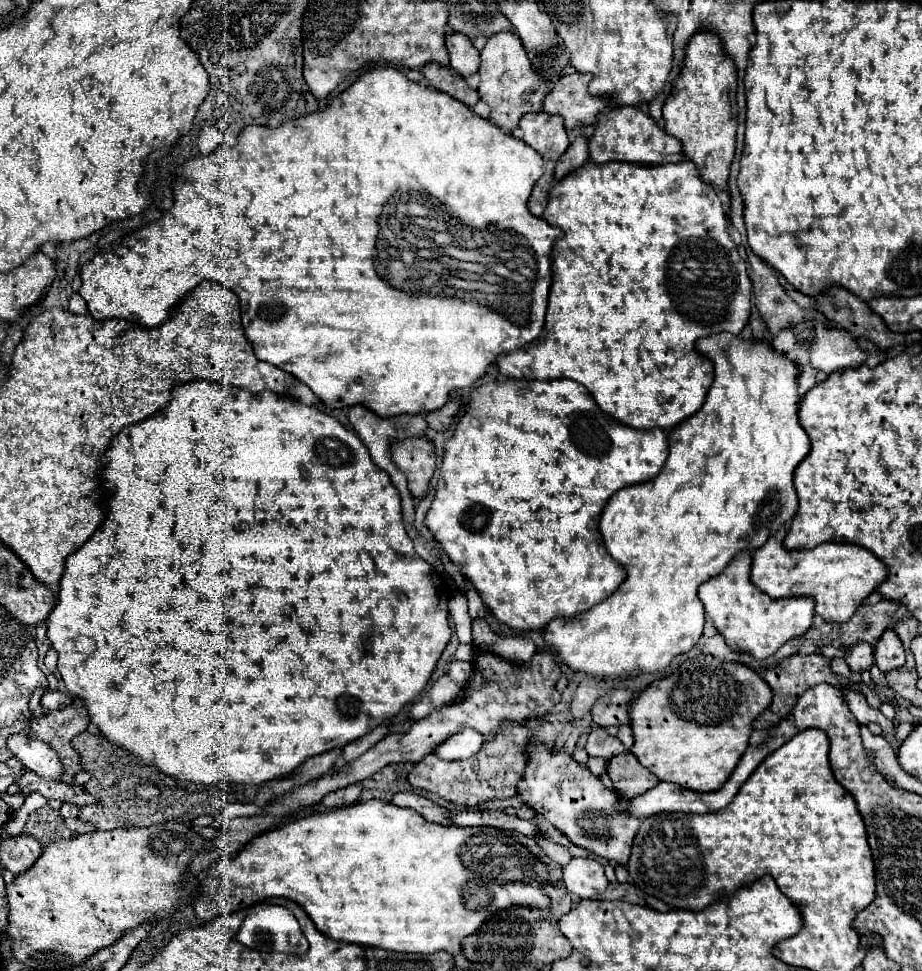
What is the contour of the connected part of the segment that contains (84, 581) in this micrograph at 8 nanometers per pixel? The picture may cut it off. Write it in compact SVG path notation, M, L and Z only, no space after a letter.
M190 381L190 383L178 385L176 389L172 389L172 395L174 397L168 403L168 407L160 409L150 419L120 431L112 439L112 445L106 453L108 465L102 471L104 485L112 493L108 503L106 503L108 517L100 525L100 529L78 551L74 551L68 557L68 561L64 565L64 573L60 579L58 603L52 609L52 613L48 615L48 639L58 653L58 671L66 683L68 693L72 697L82 699L84 705L88 707L92 723L100 727L104 737L108 737L110 743L124 747L140 765L150 765L162 773L168 773L168 775L174 775L174 777L180 777L186 781L194 781L194 783L214 785L220 781L224 781L224 783L232 781L232 783L242 783L242 785L260 785L260 783L272 781L276 777L288 775L308 757L320 755L324 751L332 751L336 747L344 747L344 745L364 737L370 729L374 729L378 725L388 725L392 721L392 717L398 715L406 703L410 703L416 695L422 693L422 689L426 687L442 651L446 649L446 645L452 637L452 629L448 623L448 593L446 593L440 577L436 577L432 565L424 563L424 559L420 559L412 547L412 539L408 537L404 523L402 523L400 493L392 485L390 475L386 471L382 471L380 467L376 467L376 463L370 459L370 453L368 453L366 445L360 441L360 437L354 431L348 431L336 417L326 415L316 407L310 407L310 405L304 405L300 401L280 397L280 395L274 395L268 391L252 395L250 391L244 391L240 387L220 385L220 383L212 383L212 381Z

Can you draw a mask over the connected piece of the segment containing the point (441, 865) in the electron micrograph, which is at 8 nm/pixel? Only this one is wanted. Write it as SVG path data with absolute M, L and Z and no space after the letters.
M372 799L336 811L318 811L270 829L246 843L246 849L238 857L220 859L202 879L194 911L200 919L212 921L228 915L236 907L244 909L266 897L288 897L302 905L316 929L330 939L400 953L432 955L436 951L448 951L450 955L458 955L462 953L462 939L478 931L488 915L520 905L548 909L546 883L548 865L506 831L430 823L414 809Z

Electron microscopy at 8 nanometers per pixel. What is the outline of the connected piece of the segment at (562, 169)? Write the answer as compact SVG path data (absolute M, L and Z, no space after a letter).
M576 137L576 141L566 149L566 153L556 163L556 181L562 181L566 175L588 163L588 139Z

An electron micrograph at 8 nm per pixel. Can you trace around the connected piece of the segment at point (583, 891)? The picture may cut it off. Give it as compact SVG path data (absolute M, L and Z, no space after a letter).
M574 857L564 867L564 883L580 899L596 899L608 889L604 867L592 857Z

